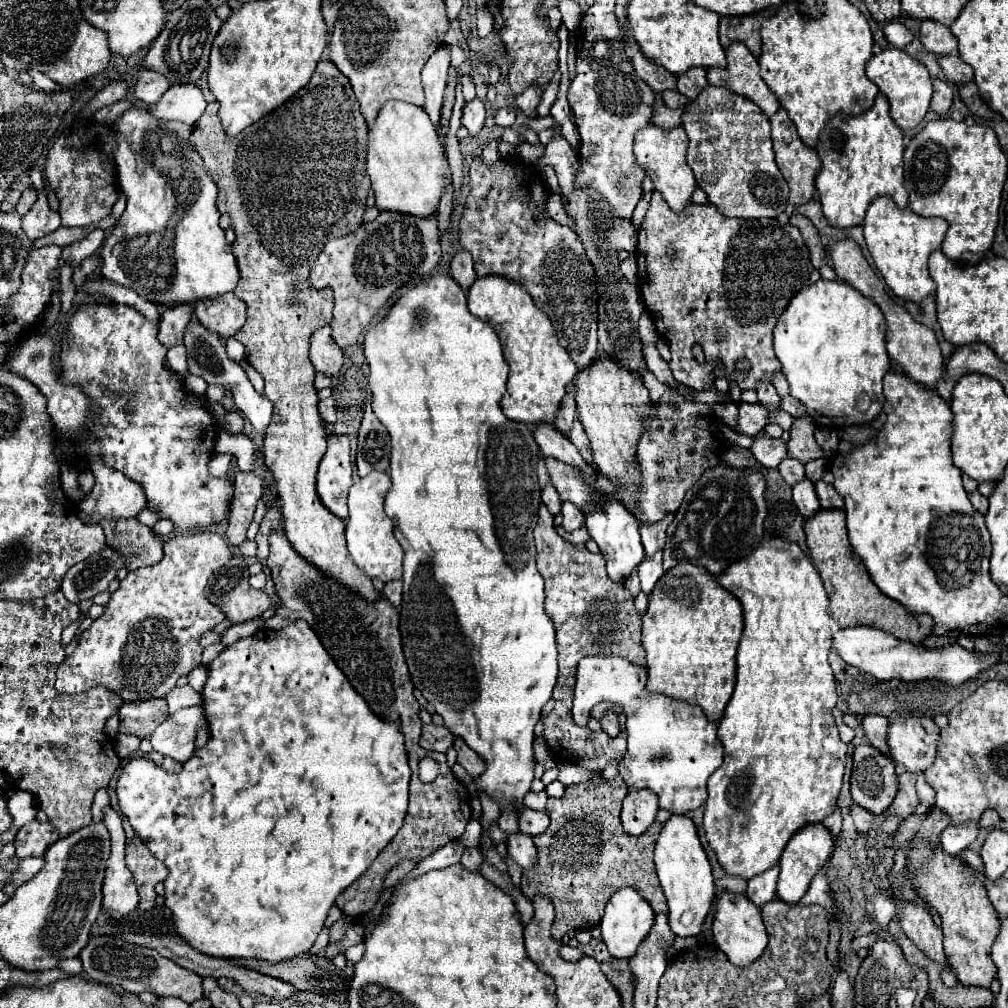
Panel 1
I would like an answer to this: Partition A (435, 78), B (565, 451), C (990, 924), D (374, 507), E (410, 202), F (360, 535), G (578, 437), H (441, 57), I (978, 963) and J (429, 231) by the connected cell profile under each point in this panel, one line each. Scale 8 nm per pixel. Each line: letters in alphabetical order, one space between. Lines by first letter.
A H
B
C I
D F
E
G
J

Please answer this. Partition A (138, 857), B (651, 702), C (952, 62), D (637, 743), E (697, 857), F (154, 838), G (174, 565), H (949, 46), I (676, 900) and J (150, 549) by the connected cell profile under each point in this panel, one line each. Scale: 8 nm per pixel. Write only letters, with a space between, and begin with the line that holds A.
A
B D
C
E I
F
G
H
J

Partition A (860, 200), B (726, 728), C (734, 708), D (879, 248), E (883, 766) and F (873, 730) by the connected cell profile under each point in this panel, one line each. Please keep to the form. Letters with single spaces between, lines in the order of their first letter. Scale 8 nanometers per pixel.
A
B C
D
E
F

